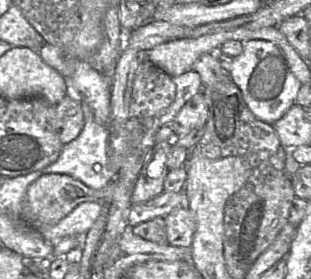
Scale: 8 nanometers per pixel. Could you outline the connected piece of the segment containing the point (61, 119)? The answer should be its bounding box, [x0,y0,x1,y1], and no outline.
[55,96,84,145]

